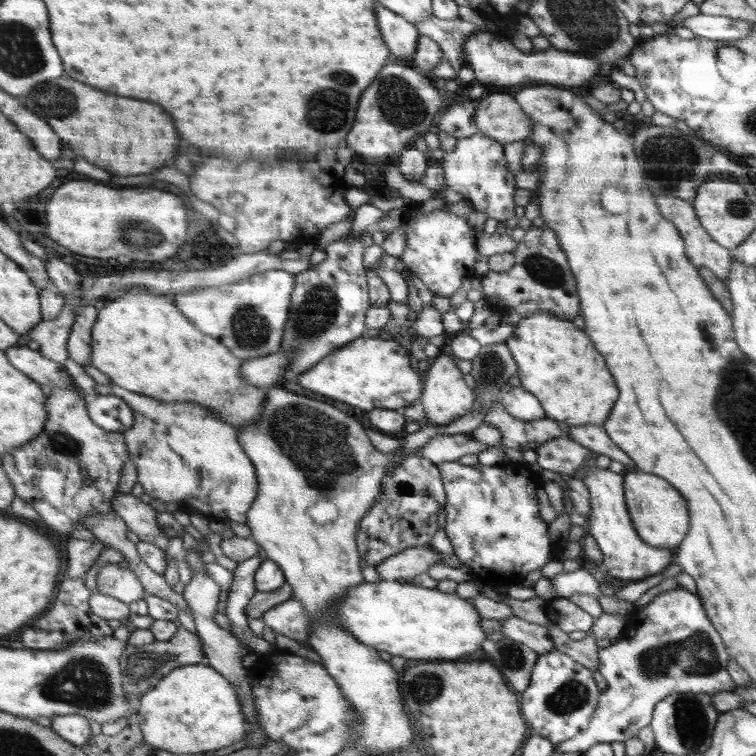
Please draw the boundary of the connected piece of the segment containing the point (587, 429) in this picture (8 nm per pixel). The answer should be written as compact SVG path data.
M586 423L572 427L565 427L569 437L592 451L608 456L612 461L622 462L625 467L634 466L634 461L624 452L605 431L603 425Z

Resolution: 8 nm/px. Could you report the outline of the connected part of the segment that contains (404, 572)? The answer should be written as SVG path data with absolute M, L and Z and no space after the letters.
M412 546L392 557L388 557L388 559L382 561L380 565L376 565L375 569L376 572L378 572L378 576L380 576L381 580L399 581L400 579L404 578L408 581L409 579L413 579L419 574L427 573L431 565L435 562L442 563L443 561L440 555L441 554L439 552L429 546Z

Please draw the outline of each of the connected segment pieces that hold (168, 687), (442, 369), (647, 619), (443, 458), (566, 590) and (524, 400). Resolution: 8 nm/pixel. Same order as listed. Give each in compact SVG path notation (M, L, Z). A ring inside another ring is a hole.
M202 663L188 664L176 669L166 676L151 692L148 692L141 700L141 708L138 710L145 742L157 747L159 750L168 750L176 754L198 754L230 746L234 740L242 740L244 737L244 716L240 714L236 692L232 684L222 674L212 670Z
M440 352L433 359L433 363L426 373L424 384L424 394L420 401L422 401L422 408L432 424L445 425L473 410L475 393L466 385L463 371L452 359L452 354L448 355Z
M678 586L672 590L656 595L644 608L635 612L637 621L631 624L626 636L616 640L608 647L598 649L598 669L600 675L606 680L607 687L599 693L595 713L585 730L554 746L554 752L588 751L600 743L625 742L639 734L639 730L649 726L654 715L655 705L661 703L668 696L676 693L704 692L714 696L718 692L731 692L734 686L731 676L728 676L728 655L724 648L724 641L716 634L716 628L711 619L706 618L706 608L702 608L700 598L690 590Z
M466 432L466 434L446 434L446 436L434 436L428 444L424 444L422 448L418 448L416 452L412 452L412 454L408 455L414 455L414 453L418 453L418 455L422 455L425 459L431 460L436 466L440 465L441 463L448 463L450 461L457 461L460 457L466 456L470 453L476 453L478 454L480 451L483 451L486 448L484 444L480 444L478 440L474 440L472 438L471 432Z
M587 568L559 573L549 580L554 588L554 594L558 598L568 599L576 593L588 593L596 598L602 595L600 584Z
M522 385L502 393L499 401L506 407L506 412L516 419L532 421L546 416L539 398L534 393L528 392Z

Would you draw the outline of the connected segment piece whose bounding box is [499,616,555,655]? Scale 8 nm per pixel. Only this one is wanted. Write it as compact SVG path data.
M520 617L500 619L500 632L516 642L520 642L540 655L555 649L555 642L551 638L551 628L532 621L522 620Z

